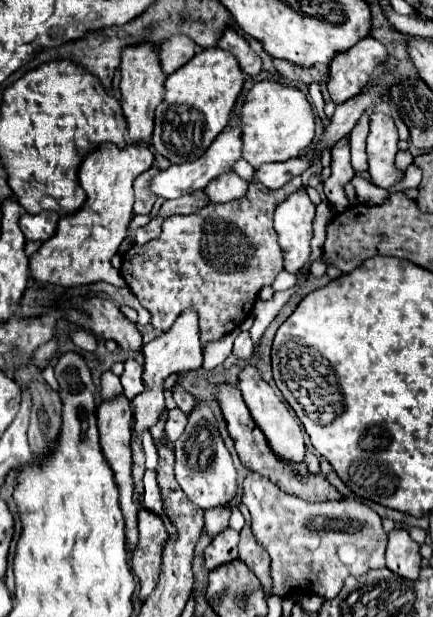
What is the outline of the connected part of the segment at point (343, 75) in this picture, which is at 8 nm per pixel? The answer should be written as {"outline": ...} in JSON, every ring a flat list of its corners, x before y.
{"outline":[[372,36,360,40,348,52,340,54,334,64,330,64,328,92,336,104,342,104,366,90,372,74,378,66,386,64,388,52,384,44]]}

